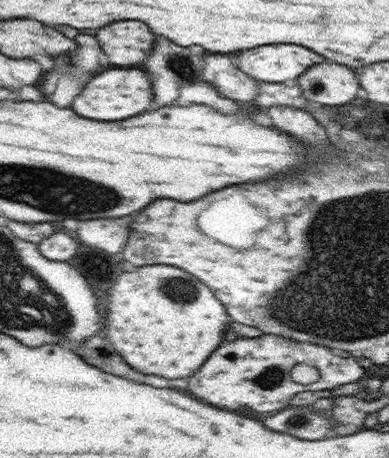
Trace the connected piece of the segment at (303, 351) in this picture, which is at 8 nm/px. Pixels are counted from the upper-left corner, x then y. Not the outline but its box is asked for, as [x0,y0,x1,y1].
[190,334,365,412]

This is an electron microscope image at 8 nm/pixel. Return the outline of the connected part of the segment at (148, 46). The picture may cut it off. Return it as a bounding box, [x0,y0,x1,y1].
[96,22,154,66]

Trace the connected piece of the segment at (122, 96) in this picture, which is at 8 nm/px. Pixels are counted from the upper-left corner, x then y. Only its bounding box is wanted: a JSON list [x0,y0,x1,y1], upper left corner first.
[72,68,152,120]

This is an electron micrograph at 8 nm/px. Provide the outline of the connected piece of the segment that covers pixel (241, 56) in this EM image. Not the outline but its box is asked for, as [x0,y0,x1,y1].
[233,43,324,83]

